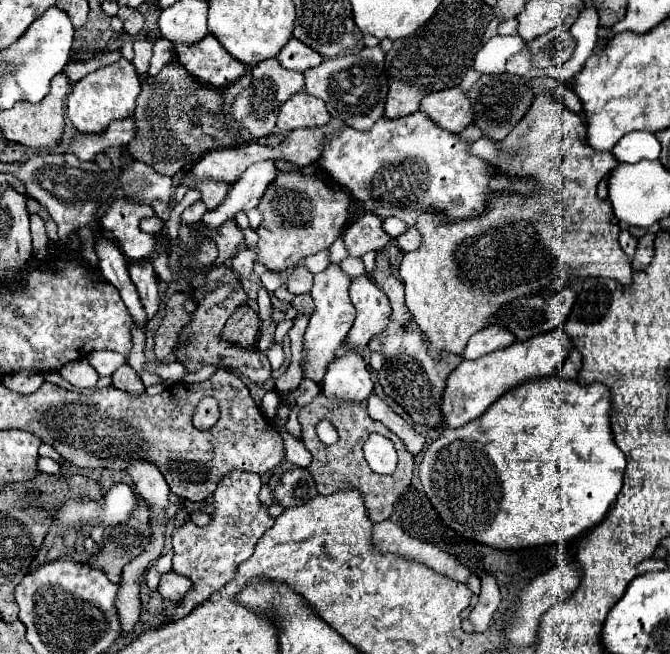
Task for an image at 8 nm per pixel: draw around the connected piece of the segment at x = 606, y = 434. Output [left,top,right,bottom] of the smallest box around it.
[418,375,626,551]

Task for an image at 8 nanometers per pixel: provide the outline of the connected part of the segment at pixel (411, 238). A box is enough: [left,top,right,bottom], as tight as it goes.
[396,229,422,251]

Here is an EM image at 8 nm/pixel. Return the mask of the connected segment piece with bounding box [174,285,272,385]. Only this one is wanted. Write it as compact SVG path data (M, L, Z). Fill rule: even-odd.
M240 285L220 287L220 289L212 291L210 295L206 295L198 303L198 307L192 313L188 325L180 331L180 337L178 337L178 343L176 343L176 349L174 349L176 361L182 363L188 373L196 373L204 365L220 365L220 367L234 367L234 369L238 369L250 383L256 383L256 385L266 383L268 377L272 375L268 359L264 359L262 353L256 353L256 351L250 351L250 349L242 349L242 347L232 345L232 343L222 339L222 329L224 329L228 317L240 305L246 305L246 303L248 303L248 297L246 297L246 293L242 291Z

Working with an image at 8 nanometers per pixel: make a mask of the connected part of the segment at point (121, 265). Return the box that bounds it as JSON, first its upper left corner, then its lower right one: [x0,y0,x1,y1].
[96,237,146,325]

